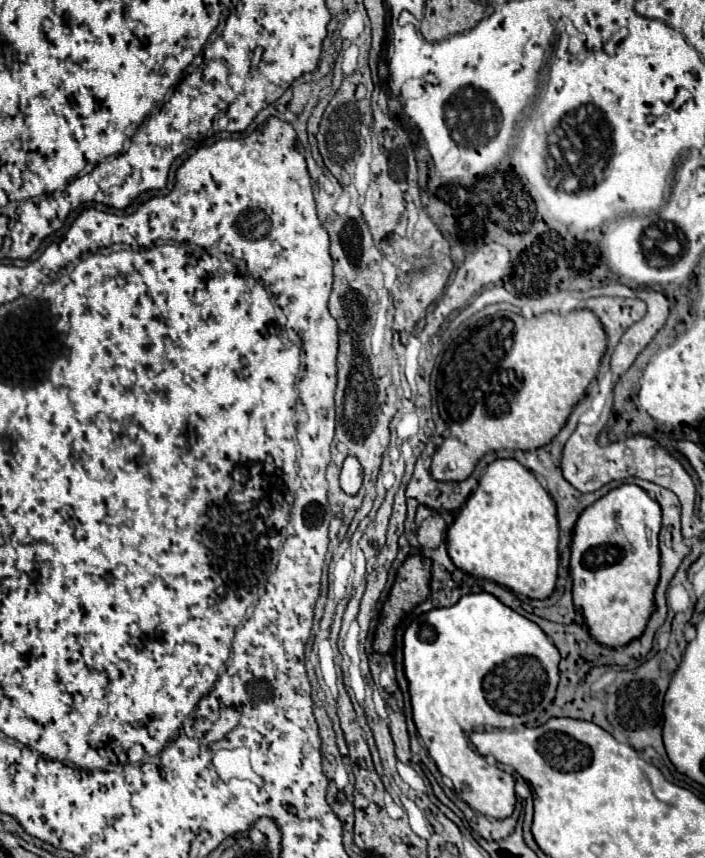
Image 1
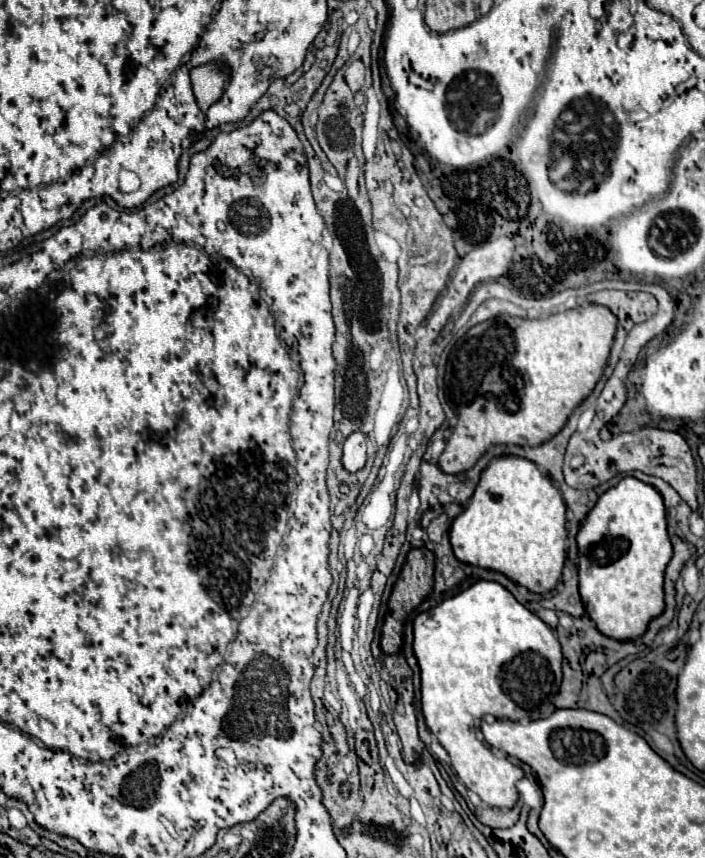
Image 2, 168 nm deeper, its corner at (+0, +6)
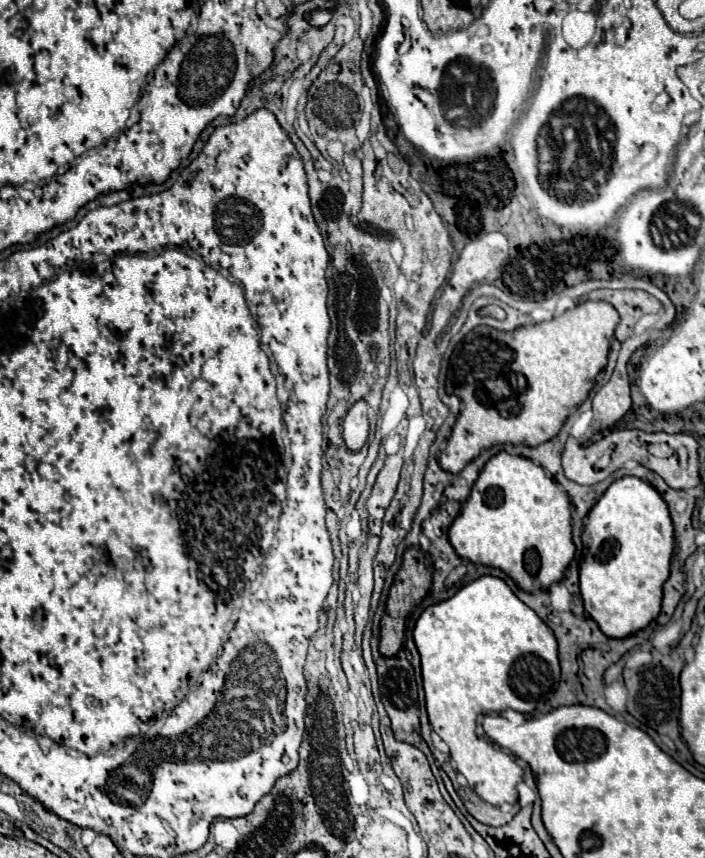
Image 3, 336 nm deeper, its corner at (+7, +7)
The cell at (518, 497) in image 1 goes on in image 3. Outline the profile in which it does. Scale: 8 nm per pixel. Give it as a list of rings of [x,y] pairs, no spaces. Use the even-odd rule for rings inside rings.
[[[506,451],[494,455],[480,471],[470,497],[466,499],[460,515],[450,527],[450,543],[462,559],[472,563],[482,563],[488,567],[498,567],[510,575],[518,587],[524,591],[546,591],[552,583],[564,579],[564,571],[574,557],[572,543],[572,501],[566,491],[562,491],[556,481],[546,473],[544,467],[534,461]]]

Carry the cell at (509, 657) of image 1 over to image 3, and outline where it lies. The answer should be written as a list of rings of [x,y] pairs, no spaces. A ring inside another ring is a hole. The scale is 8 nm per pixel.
[[[484,575],[454,597],[426,607],[416,621],[414,641],[422,659],[428,717],[434,731],[448,743],[456,769],[468,779],[468,787],[490,805],[514,805],[516,785],[524,771],[508,753],[478,737],[476,719],[480,713],[510,707],[534,713],[548,701],[560,681],[554,633],[512,593],[504,579]]]

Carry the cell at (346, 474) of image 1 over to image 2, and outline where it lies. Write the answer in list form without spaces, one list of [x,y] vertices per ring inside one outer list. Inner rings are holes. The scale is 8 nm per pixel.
[[[353,432],[343,444],[343,468],[347,472],[357,472],[367,460],[367,436],[363,432]]]

